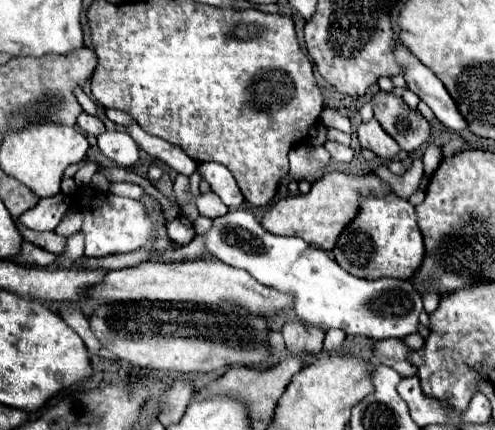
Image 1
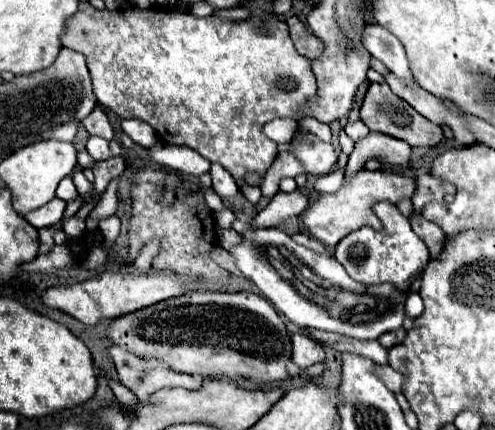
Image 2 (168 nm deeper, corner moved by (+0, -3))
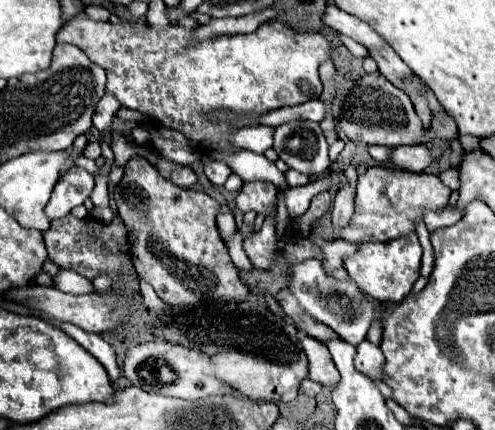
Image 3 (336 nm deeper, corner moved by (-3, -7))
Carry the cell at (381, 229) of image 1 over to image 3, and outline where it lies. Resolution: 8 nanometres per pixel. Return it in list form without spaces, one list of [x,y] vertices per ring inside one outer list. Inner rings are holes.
[[[410,232],[408,236],[402,236],[386,244],[384,242],[360,242],[358,250],[344,260],[344,268],[348,270],[350,278],[358,284],[358,288],[366,296],[378,302],[398,304],[410,294],[414,282],[418,280],[420,260],[422,260],[422,246],[418,242],[416,232]]]

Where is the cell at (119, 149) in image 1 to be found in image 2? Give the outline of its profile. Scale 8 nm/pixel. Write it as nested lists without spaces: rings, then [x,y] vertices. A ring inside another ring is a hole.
[[[91,136],[89,142],[87,142],[87,152],[91,154],[93,160],[107,160],[111,158],[111,152],[109,152],[109,142],[105,138],[99,138],[99,136]]]

